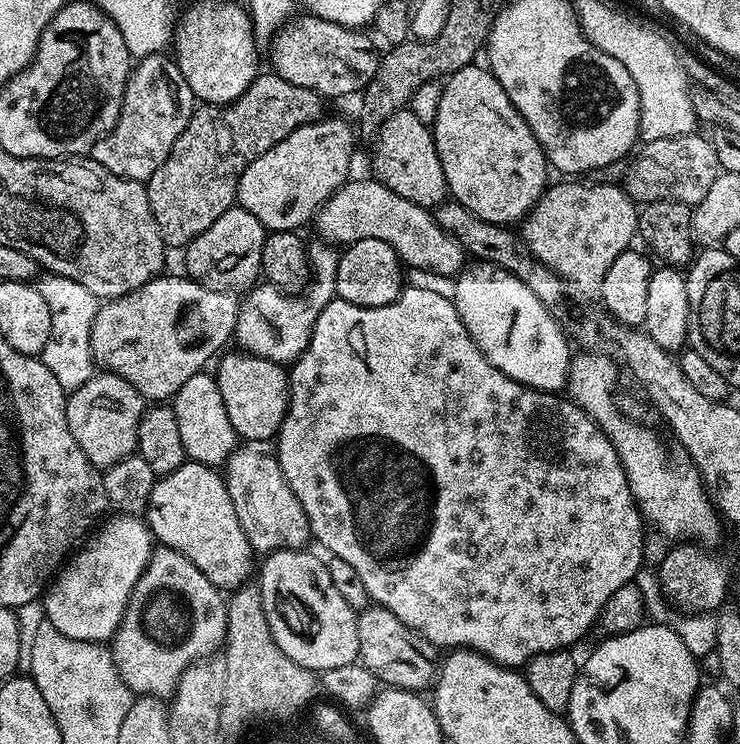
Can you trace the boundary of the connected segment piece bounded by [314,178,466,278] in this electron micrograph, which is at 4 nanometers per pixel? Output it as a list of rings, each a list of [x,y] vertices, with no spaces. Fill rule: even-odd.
[[[375,178],[349,179],[320,207],[314,217],[319,239],[347,246],[362,238],[378,238],[393,248],[409,269],[428,269],[433,275],[457,277],[466,267],[466,250],[442,226],[429,209],[406,202]]]

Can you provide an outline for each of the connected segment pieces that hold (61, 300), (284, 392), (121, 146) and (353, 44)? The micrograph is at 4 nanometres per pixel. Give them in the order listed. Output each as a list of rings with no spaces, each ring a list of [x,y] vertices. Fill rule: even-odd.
[[[43,273],[35,281],[38,294],[46,301],[50,308],[50,338],[47,339],[40,359],[50,370],[58,384],[62,386],[66,394],[71,394],[78,387],[84,385],[93,376],[96,363],[92,358],[92,343],[90,334],[94,318],[99,308],[98,298],[90,294],[90,290],[81,283],[64,275],[56,273]]]
[[[243,350],[235,351],[225,351],[214,369],[218,390],[222,390],[226,414],[230,414],[230,426],[234,426],[241,441],[271,441],[279,432],[288,412],[288,372],[283,364],[275,364]]]
[[[168,54],[141,56],[128,78],[118,122],[90,153],[110,174],[146,182],[166,162],[178,134],[186,130],[194,111],[194,97],[182,70]]]
[[[311,14],[303,15],[297,20],[289,19],[276,29],[270,41],[271,71],[294,86],[314,90],[321,98],[348,96],[351,92],[363,93],[375,78],[376,68],[381,62],[369,33],[358,28],[347,28],[338,22],[326,22]]]

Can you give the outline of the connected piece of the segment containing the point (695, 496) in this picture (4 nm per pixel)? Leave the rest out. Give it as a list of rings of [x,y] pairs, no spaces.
[[[584,350],[573,355],[572,364],[568,367],[567,395],[572,403],[584,411],[584,413],[599,426],[610,438],[618,458],[622,462],[622,470],[626,470],[626,482],[632,491],[632,497],[640,508],[640,514],[649,525],[652,524],[664,536],[669,536],[672,542],[695,542],[701,546],[713,546],[720,540],[720,524],[722,517],[704,484],[704,477],[691,463],[683,462],[672,472],[672,464],[668,461],[668,452],[664,444],[648,428],[643,428],[636,420],[620,413],[616,400],[612,395],[616,392],[616,379],[622,376],[617,361],[611,355],[600,350]]]

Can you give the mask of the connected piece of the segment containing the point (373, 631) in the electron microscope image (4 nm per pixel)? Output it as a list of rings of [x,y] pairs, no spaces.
[[[369,606],[356,617],[358,626],[359,663],[375,674],[381,685],[404,688],[408,692],[423,693],[433,687],[438,671],[438,649],[422,634],[418,634],[402,618],[390,614],[390,610]]]

